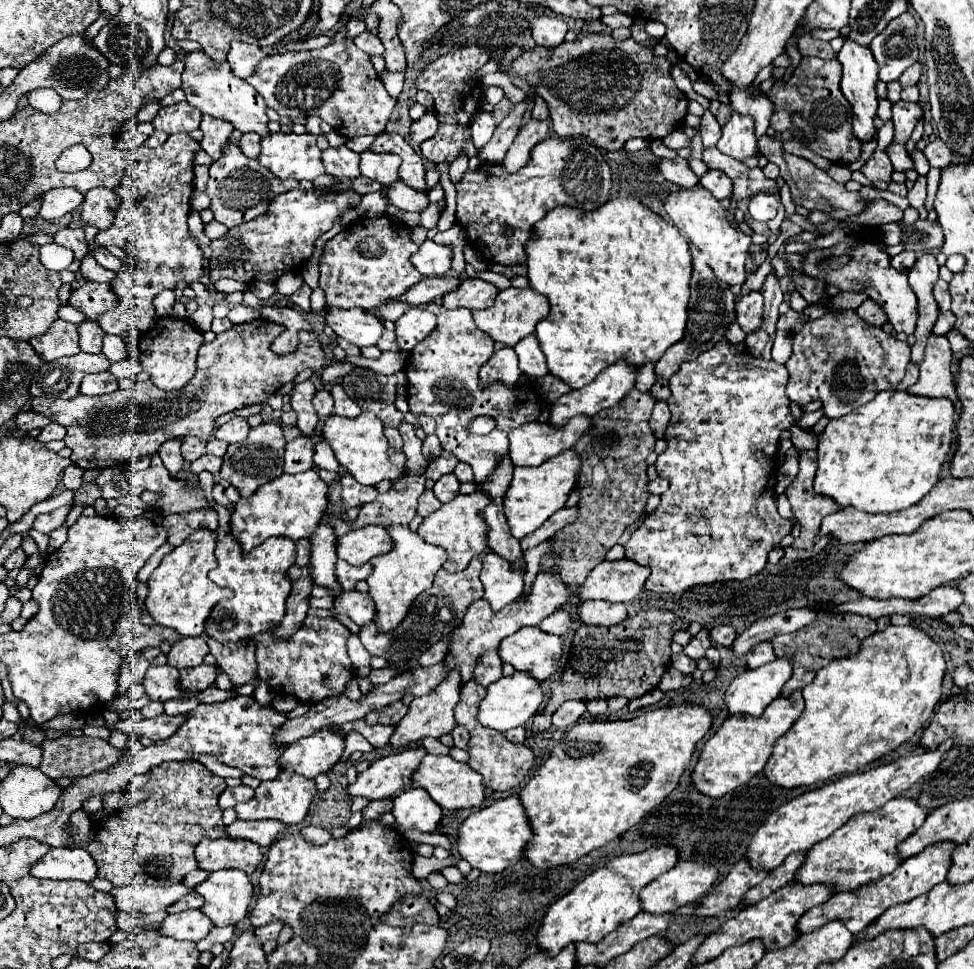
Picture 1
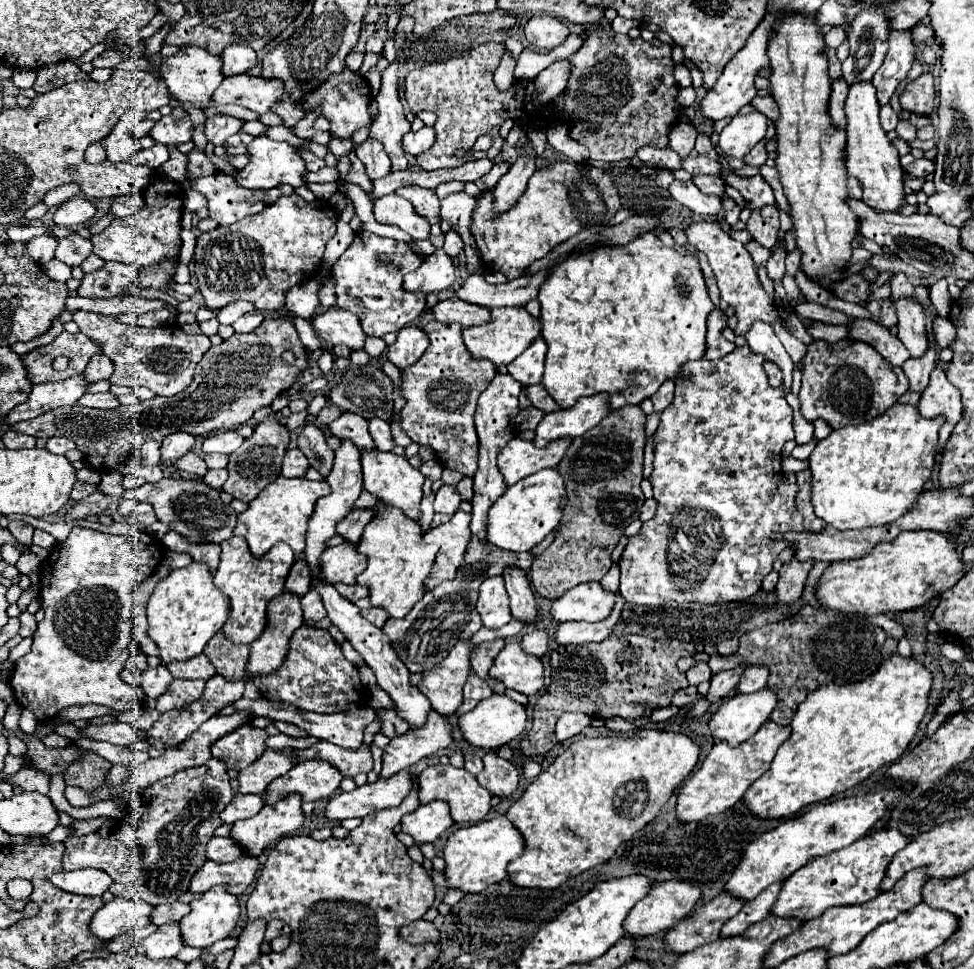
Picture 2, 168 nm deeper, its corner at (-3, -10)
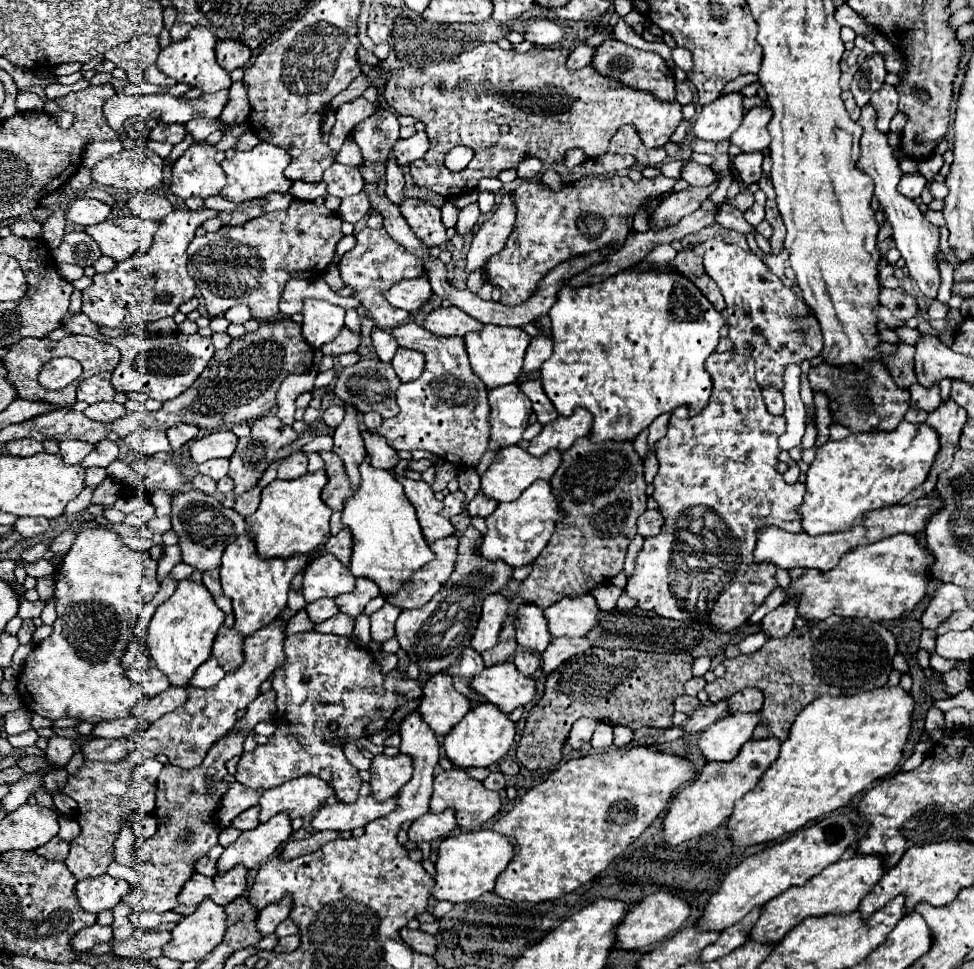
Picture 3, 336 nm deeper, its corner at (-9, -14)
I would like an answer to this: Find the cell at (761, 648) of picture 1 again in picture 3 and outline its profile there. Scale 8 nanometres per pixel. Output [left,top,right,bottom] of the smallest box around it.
[728,688,764,714]

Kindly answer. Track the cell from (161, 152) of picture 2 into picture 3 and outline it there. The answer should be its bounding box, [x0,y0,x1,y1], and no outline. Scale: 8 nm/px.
[92,148,164,190]

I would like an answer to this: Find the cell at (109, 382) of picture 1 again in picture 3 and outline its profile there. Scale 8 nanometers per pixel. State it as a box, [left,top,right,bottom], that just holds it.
[84,402,126,422]

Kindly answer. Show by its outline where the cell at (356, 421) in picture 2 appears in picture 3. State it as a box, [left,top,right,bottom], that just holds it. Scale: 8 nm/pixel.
[362,430,400,470]

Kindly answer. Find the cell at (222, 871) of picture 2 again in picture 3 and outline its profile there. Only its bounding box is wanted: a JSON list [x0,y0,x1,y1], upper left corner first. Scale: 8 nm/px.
[178,864,248,906]

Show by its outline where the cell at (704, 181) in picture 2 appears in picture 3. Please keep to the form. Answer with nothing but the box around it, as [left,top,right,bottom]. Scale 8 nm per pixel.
[682,162,716,186]

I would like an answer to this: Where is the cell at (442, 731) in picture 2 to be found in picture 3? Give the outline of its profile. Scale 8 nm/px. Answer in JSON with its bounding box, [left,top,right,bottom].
[370,752,412,800]

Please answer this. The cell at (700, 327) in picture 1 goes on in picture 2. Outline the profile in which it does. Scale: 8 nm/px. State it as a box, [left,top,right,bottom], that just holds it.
[650,380,674,414]

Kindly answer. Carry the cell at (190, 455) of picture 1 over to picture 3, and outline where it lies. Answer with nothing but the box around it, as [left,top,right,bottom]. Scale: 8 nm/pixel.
[192,474,216,494]

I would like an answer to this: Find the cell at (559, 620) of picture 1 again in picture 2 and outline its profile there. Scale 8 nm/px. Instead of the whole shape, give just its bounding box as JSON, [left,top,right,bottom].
[522,630,550,658]

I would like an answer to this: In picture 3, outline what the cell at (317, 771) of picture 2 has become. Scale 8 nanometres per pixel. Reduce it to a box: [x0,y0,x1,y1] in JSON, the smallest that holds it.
[260,776,332,822]

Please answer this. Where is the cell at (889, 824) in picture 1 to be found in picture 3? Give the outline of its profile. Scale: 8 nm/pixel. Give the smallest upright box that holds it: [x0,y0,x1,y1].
[750,856,886,942]

